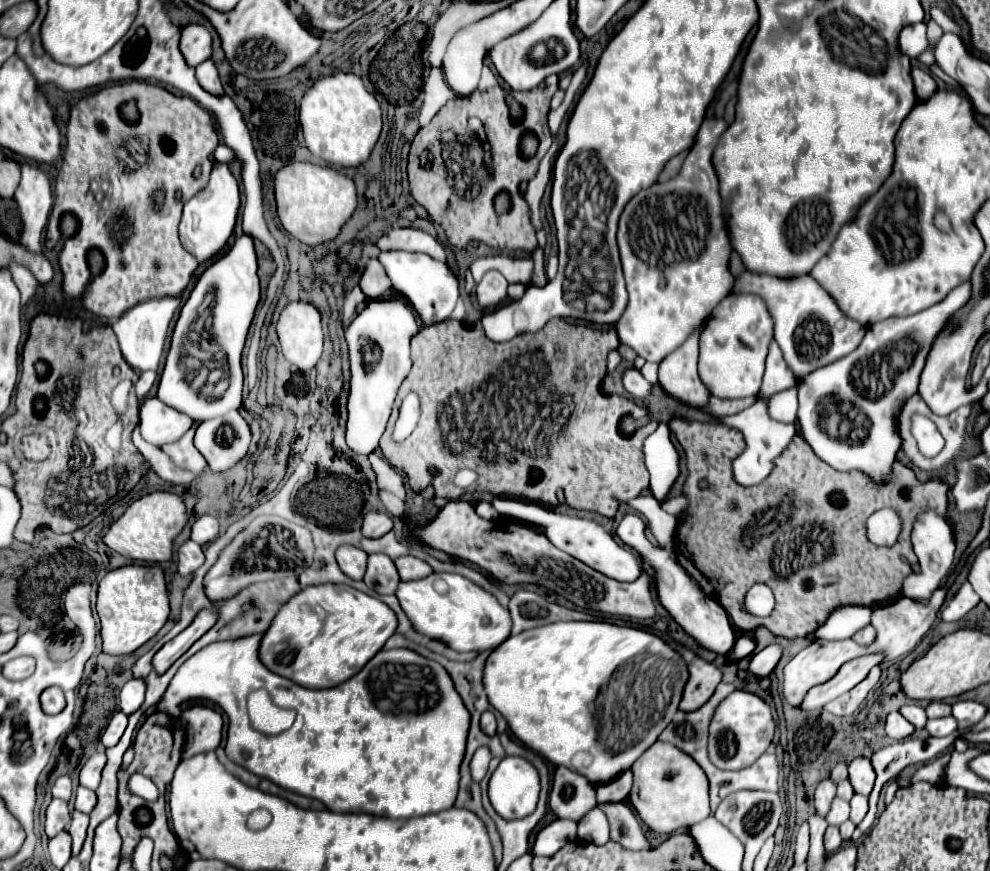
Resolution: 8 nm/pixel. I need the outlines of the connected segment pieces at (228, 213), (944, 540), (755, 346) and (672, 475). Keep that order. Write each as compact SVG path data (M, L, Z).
M216 164L210 176L210 182L204 190L200 190L192 200L186 202L182 222L180 222L180 242L182 246L198 260L208 262L214 258L228 242L234 232L236 218L240 208L240 186L238 180L232 176L226 164Z
M928 510L928 512L920 514L916 524L914 524L912 544L914 544L914 552L916 552L916 556L920 560L920 572L914 572L904 580L902 594L906 598L914 598L914 600L928 600L934 594L934 590L938 586L942 586L942 580L950 574L950 568L952 568L952 562L954 562L956 546L954 546L950 526L936 512Z
M750 294L726 296L712 310L710 320L706 320L706 326L700 334L698 374L708 392L722 400L756 396L762 386L764 360L772 336L772 320L760 298Z
M660 422L644 442L644 460L650 472L650 490L664 504L680 476L680 454L670 438L670 426Z

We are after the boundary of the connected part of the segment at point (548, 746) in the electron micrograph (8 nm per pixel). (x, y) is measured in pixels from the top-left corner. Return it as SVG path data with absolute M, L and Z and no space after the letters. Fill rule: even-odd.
M556 622L510 636L506 644L500 644L486 660L484 688L490 704L508 720L512 732L528 748L556 766L566 766L586 776L592 784L606 784L630 770L658 740L680 710L688 676L686 660L650 632L610 622Z

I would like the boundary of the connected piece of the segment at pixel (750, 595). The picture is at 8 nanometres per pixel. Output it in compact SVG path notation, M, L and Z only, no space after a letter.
M754 584L754 588L748 591L743 606L750 614L766 617L766 614L770 614L774 608L772 588L766 584Z

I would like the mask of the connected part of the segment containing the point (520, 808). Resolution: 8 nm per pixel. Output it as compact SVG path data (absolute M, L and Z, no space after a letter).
M506 756L490 778L490 802L502 818L522 818L534 812L540 796L540 776L522 756Z

